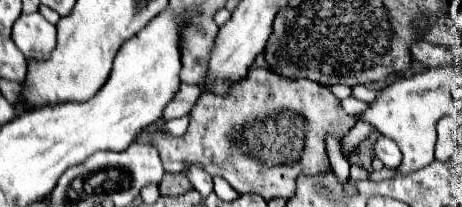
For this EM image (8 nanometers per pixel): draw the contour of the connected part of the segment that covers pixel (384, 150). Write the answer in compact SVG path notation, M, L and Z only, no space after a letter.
M382 134L374 142L374 152L384 162L386 168L396 168L402 160L402 156L398 152L398 144L394 144L394 140L390 140L388 136L382 136Z

